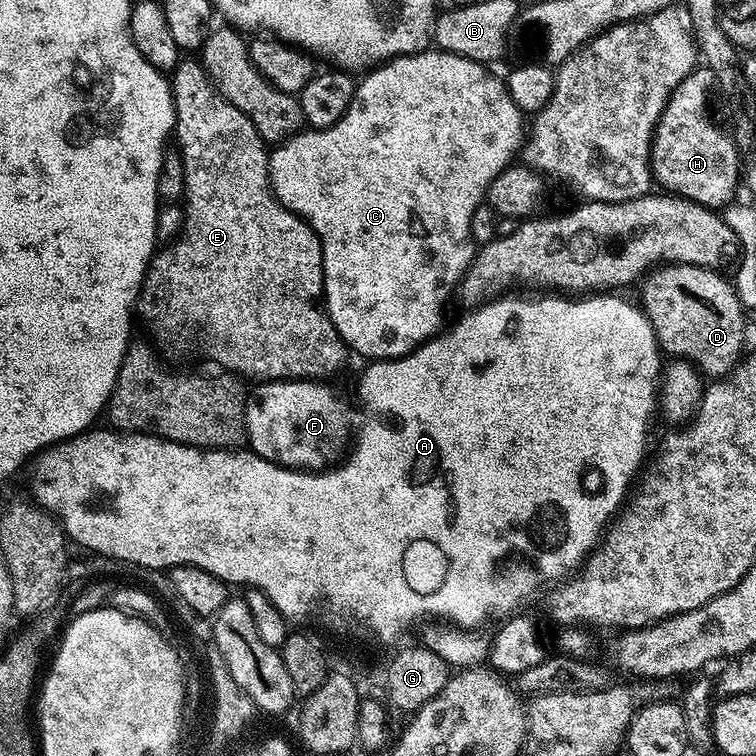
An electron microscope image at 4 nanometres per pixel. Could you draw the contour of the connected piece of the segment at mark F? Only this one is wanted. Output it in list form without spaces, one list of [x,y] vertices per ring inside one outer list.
[[[273,380],[257,383],[256,389],[253,392],[251,389],[247,397],[244,410],[244,421],[248,427],[247,443],[251,451],[281,468],[327,469],[330,462],[335,461],[346,448],[340,404],[328,386],[327,383],[315,380]]]

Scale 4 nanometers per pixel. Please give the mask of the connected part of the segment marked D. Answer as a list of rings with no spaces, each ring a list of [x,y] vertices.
[[[669,263],[647,275],[640,298],[661,351],[686,361],[712,380],[731,375],[743,359],[748,323],[737,287],[720,274],[717,269]]]

